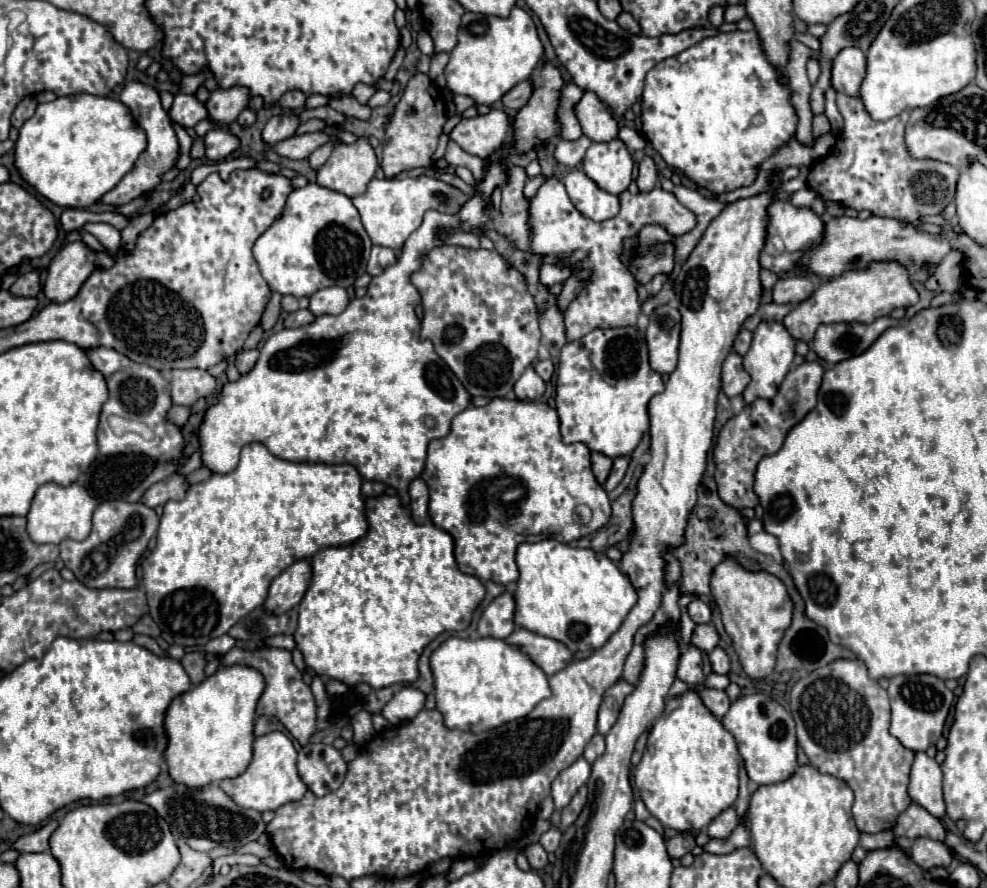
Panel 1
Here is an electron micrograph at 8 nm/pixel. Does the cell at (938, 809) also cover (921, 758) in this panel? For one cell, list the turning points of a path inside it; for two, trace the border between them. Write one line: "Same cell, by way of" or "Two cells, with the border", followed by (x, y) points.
Same cell, by way of (923, 776)

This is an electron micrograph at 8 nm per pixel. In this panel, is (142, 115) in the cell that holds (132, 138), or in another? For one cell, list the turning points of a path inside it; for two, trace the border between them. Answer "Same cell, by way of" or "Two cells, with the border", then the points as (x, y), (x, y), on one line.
Two cells, with the border (134, 166), (138, 156), (146, 149), (146, 135), (143, 130), (140, 130), (134, 124), (128, 107), (124, 106), (120, 99)

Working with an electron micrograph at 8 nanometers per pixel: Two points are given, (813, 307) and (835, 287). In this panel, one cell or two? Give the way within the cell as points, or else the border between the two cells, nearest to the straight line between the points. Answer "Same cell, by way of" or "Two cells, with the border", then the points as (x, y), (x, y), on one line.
Same cell, by way of (823, 300)

